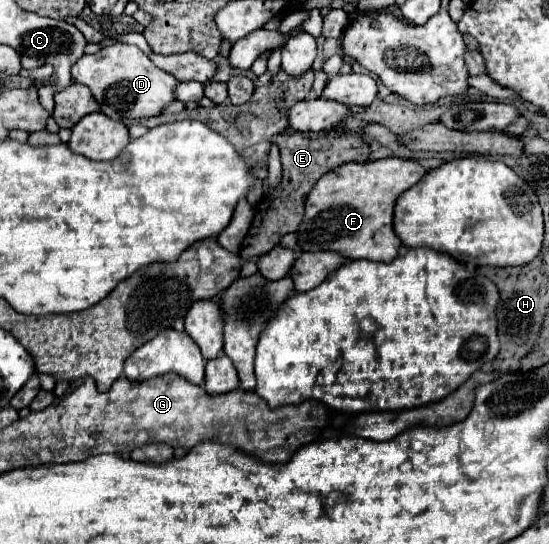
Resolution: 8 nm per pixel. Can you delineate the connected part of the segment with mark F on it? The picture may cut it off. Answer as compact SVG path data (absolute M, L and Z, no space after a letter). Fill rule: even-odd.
M382 158L370 162L350 162L330 174L324 174L310 190L306 198L306 212L302 226L298 226L296 238L302 252L320 252L330 250L342 254L346 260L374 260L374 262L392 262L400 252L400 238L394 234L392 216L394 216L394 202L396 198L406 192L410 186L420 182L428 170L422 168L418 162L404 160L404 158Z

